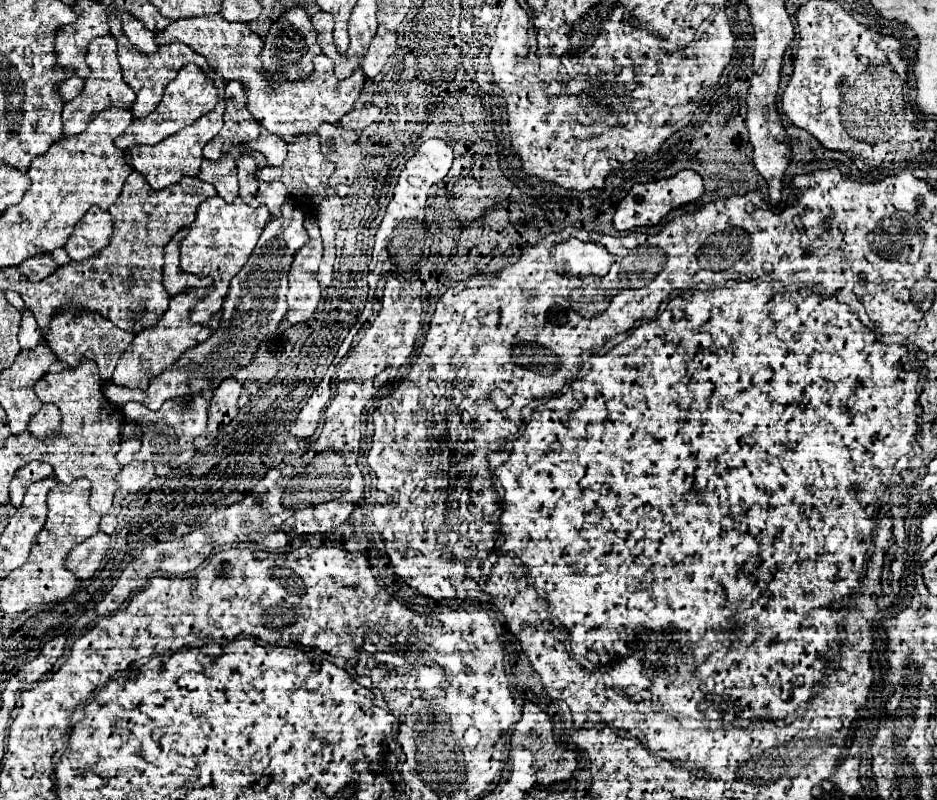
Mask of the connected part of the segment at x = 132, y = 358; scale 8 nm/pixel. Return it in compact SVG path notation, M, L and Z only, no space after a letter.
M189 289L187 293L179 293L175 297L171 297L169 301L169 309L165 311L163 319L151 327L141 331L139 335L133 337L131 345L123 351L123 355L119 357L119 363L113 371L113 383L121 385L121 387L129 387L129 389L147 389L149 379L159 375L163 369L167 369L169 365L173 365L183 351L191 349L197 345L197 331L201 331L201 325L193 325L189 321L189 311L191 307L201 301L207 295L207 289Z

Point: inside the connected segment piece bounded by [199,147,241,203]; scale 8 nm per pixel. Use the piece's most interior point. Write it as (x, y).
(221, 175)

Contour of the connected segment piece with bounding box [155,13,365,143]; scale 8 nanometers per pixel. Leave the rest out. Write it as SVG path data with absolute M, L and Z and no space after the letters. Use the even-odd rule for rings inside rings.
M219 13L203 15L195 19L177 19L165 31L155 33L157 45L167 45L181 41L189 45L193 51L201 53L211 67L215 67L217 75L225 81L241 81L247 91L247 107L251 115L267 129L281 135L287 143L299 135L313 135L321 123L337 123L345 113L349 113L363 89L365 73L355 71L351 77L339 81L333 73L333 61L325 55L313 59L315 71L301 81L267 81L265 71L259 61L259 51L263 49L263 41L259 35L249 31L245 23L229 23Z

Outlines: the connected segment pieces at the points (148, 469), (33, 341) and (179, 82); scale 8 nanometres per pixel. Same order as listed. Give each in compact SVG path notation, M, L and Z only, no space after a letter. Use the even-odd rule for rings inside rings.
M129 463L117 475L117 497L125 497L129 493L137 493L145 489L145 485L155 477L151 463Z
M23 309L23 319L21 319L21 327L19 327L19 343L23 349L35 349L41 343L39 325L37 325L33 313L27 309Z
M189 63L183 65L183 69L177 73L177 77L167 85L165 95L161 99L161 103L157 105L157 109L145 117L137 117L131 121L131 125L115 139L115 145L119 145L119 149L129 149L133 145L155 145L159 141L163 141L165 137L181 131L183 127L191 125L195 119L199 119L201 115L213 111L213 107L217 105L219 95L217 95L217 87L215 83L199 69L199 65Z

